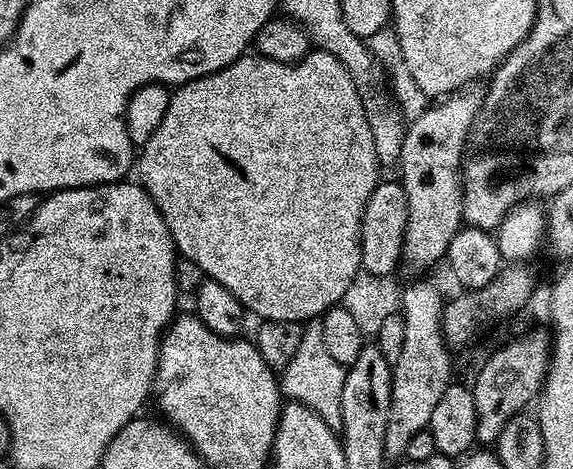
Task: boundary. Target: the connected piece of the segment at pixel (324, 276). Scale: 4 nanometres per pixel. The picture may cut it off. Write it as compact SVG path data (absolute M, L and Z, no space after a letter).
M315 48L308 52L299 62L292 63L269 60L268 58L259 57L258 53L248 52L244 54L243 57L238 58L233 64L229 64L217 72L213 72L209 76L201 76L197 80L187 82L184 86L178 87L171 95L169 108L165 108L165 116L162 118L161 124L157 124L157 132L153 132L153 136L149 136L149 140L138 151L137 174L138 170L138 181L153 200L153 204L157 204L157 208L169 228L171 238L175 241L176 251L178 251L186 261L197 264L197 268L201 268L204 275L206 275L210 281L229 288L229 292L233 292L233 296L237 296L237 300L243 305L244 311L251 313L252 310L259 320L295 321L303 324L308 320L318 319L330 306L337 306L342 303L346 289L349 288L349 284L353 283L354 277L357 276L361 270L361 216L365 212L365 204L369 200L373 188L381 181L381 174L379 174L379 170L381 171L381 163L375 151L373 132L371 131L371 125L369 124L367 113L363 107L363 101L359 95L359 87L356 86L355 81L349 76L345 64L341 64L341 60L337 60L337 56L333 56L329 52Z

